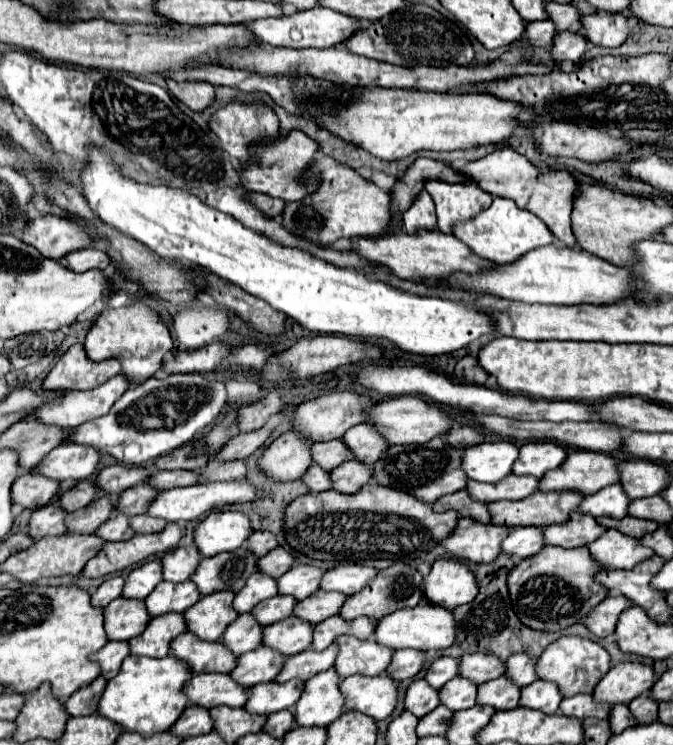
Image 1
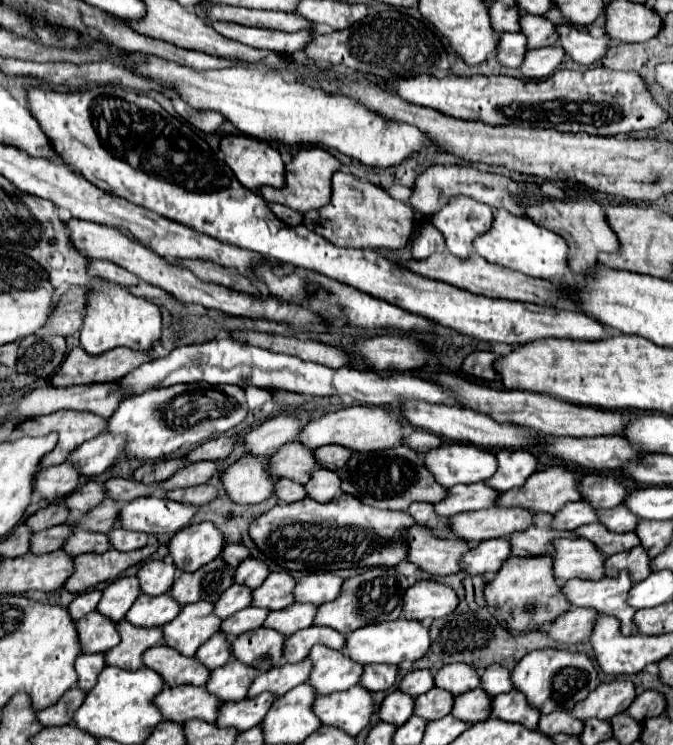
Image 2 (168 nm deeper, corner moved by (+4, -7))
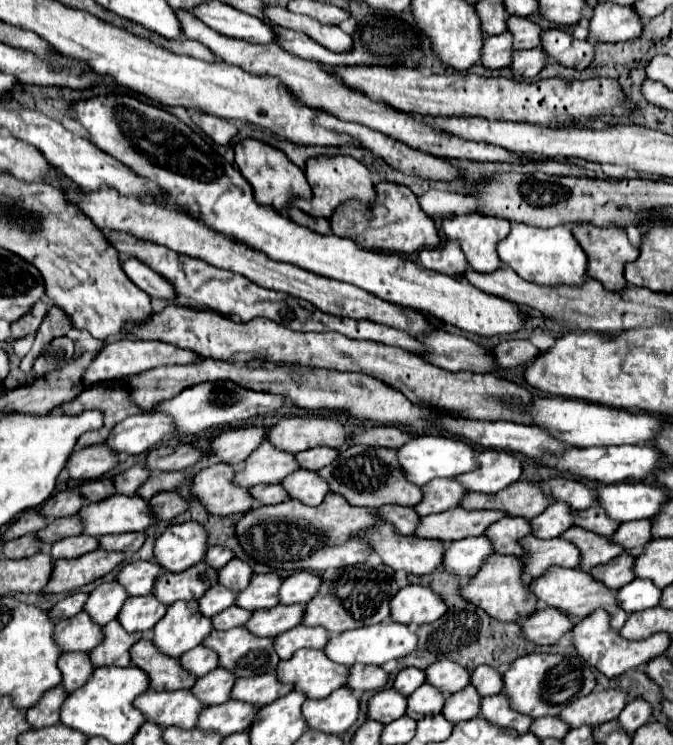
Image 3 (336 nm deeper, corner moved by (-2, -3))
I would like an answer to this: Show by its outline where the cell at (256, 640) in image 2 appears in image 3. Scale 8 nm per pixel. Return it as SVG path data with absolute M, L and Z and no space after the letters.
M233 627L227 631L211 631L211 635L207 635L207 639L203 639L201 645L211 647L219 655L219 667L231 671L235 677L263 675L267 671L275 671L279 663L279 657L273 649L273 639L255 637L245 627Z

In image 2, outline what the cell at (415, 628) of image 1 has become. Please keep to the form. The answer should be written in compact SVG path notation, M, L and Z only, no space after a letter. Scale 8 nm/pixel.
M397 619L397 621L373 623L353 631L347 637L345 655L349 655L353 661L363 665L369 665L369 663L397 663L399 665L401 661L417 661L425 657L429 647L431 647L429 627L425 627L421 621L415 621L415 619Z

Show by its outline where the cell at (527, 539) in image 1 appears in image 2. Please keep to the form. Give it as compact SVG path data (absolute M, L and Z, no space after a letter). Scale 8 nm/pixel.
M487 539L487 541L481 541L463 557L461 567L469 575L497 573L501 563L505 563L505 559L509 557L511 557L509 539Z

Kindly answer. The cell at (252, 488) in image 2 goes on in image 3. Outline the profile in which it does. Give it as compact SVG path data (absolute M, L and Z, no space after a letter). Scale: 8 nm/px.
M217 463L211 467L201 469L193 477L191 495L199 499L209 515L225 517L247 513L253 507L253 497L247 489L241 489L233 483L235 469L227 463Z

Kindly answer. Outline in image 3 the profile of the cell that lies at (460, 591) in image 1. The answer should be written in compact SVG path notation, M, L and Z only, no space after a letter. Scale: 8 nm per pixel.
M407 585L391 599L391 619L395 623L419 627L437 621L445 611L443 599L421 585Z

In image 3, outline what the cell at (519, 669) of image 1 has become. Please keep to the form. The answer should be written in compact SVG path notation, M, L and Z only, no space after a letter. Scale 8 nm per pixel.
M479 665L475 671L471 671L471 685L479 691L481 697L499 695L503 691L501 673L489 665Z

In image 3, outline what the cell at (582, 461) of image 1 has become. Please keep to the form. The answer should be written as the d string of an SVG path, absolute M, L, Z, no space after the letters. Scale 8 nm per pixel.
M517 481L511 487L505 487L503 491L495 493L495 495L467 493L463 503L459 503L459 507L469 509L469 511L471 509L501 509L501 511L505 511L507 517L533 519L549 503L551 503L551 499L543 495L543 491L537 487L537 483Z

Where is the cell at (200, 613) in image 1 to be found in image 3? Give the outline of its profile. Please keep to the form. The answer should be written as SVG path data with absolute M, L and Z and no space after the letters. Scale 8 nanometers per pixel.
M179 601L167 607L167 615L153 627L153 643L159 647L159 651L163 651L163 655L171 655L171 657L181 657L185 651L197 647L209 633L213 631L211 619L203 617L199 613L199 607L195 601Z

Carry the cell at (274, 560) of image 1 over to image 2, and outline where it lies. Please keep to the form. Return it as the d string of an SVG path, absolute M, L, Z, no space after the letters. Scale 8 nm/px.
M245 559L235 571L235 583L243 583L243 585L247 585L251 589L257 589L257 587L261 587L261 583L267 579L269 573L271 571L263 561Z

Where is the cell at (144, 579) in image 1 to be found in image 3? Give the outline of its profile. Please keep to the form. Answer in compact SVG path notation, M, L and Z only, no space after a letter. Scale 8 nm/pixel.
M103 583L95 587L95 591L89 595L87 605L83 605L83 611L87 611L97 625L107 625L111 619L117 617L119 609L123 607L123 601L127 599L125 589L119 583Z

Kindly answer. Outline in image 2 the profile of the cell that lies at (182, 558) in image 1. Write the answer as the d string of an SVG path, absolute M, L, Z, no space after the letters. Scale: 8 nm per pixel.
M147 561L137 577L141 581L141 591L147 595L163 595L171 589L179 569L171 561Z

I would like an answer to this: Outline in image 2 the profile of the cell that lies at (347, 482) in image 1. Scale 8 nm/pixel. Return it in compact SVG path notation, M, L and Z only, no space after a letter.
M319 469L313 471L309 483L305 485L307 495L315 501L327 503L329 499L341 495L341 477L337 475L337 471L329 471L329 469Z

